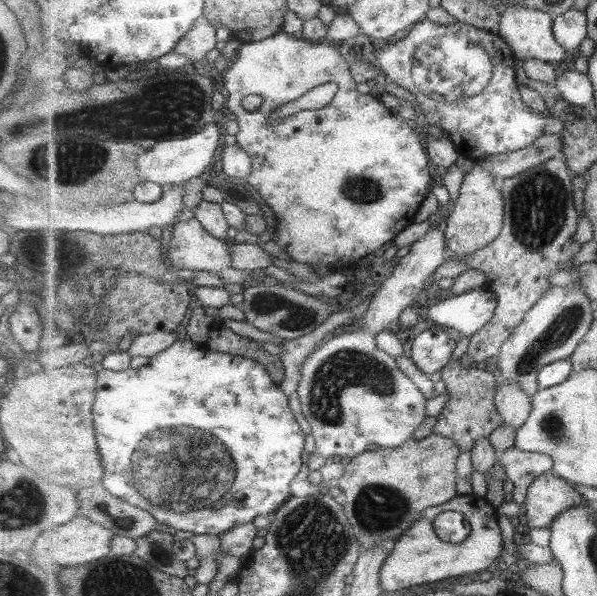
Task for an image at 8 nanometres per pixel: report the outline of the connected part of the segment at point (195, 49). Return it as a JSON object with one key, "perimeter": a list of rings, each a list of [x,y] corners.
{"perimeter":[[[203,16],[195,27],[179,42],[177,53],[192,61],[203,61],[211,51],[217,49],[217,26]]]}

